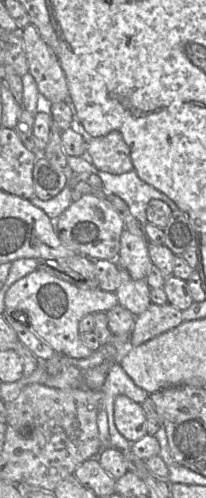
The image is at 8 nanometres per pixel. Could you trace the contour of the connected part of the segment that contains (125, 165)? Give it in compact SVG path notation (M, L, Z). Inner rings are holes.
M117 131L88 139L86 153L100 171L119 175L133 170L130 148Z

